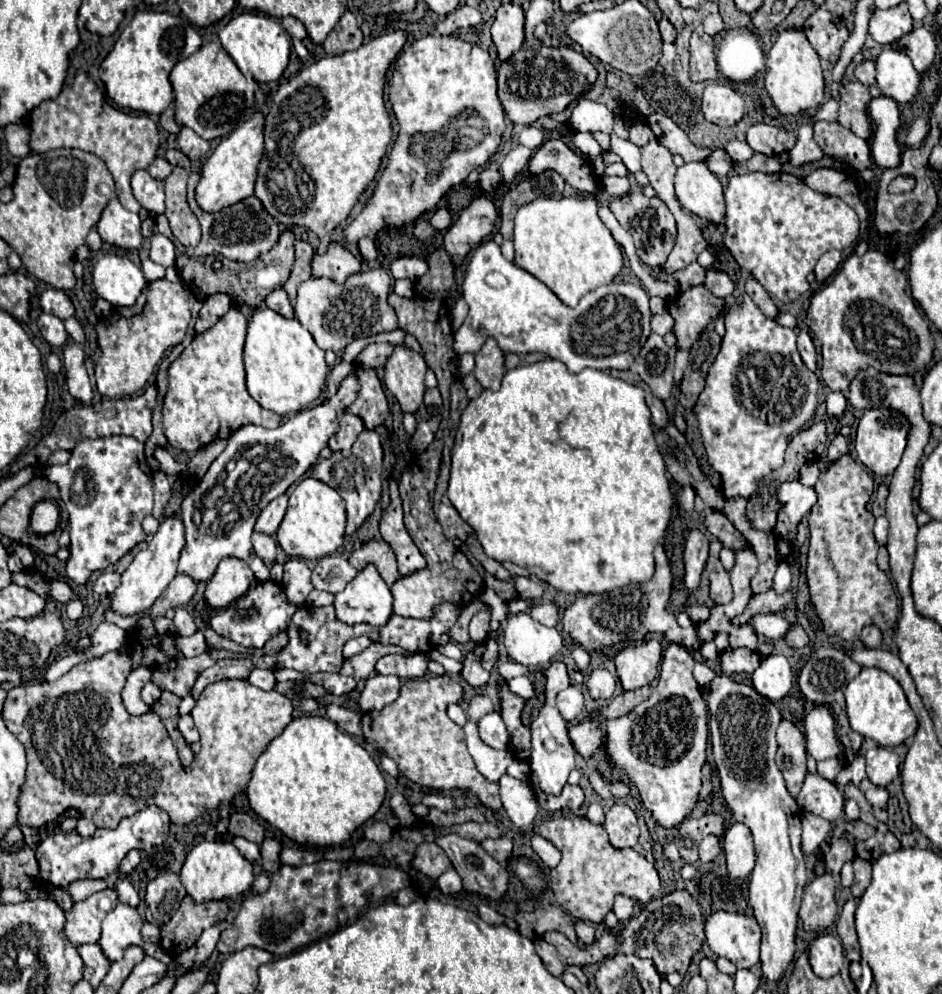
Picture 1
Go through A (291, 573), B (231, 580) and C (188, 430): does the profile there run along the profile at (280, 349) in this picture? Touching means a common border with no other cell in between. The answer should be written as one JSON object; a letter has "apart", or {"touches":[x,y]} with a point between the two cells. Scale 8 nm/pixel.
{"A":"apart","B":"apart","C":{"touches":[245,378]}}

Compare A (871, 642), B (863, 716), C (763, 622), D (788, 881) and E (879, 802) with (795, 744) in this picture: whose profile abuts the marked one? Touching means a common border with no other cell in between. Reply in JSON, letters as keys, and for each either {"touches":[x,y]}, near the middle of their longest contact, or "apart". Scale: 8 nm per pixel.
{"A":"apart","B":"apart","C":"apart","D":{"touches":[784,780]},"E":"apart"}

